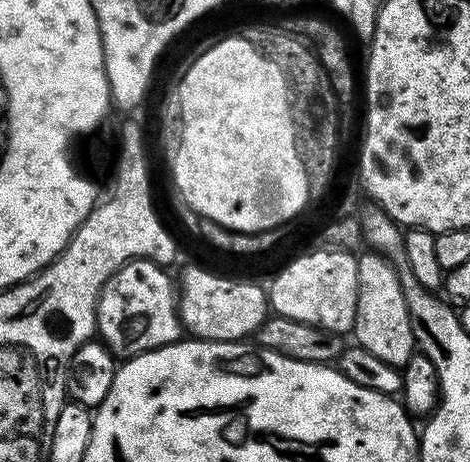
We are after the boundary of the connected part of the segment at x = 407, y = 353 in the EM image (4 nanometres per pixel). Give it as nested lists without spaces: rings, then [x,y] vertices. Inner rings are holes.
[[[374,252],[359,254],[359,299],[357,300],[357,312],[355,313],[355,324],[353,334],[359,337],[359,342],[364,351],[370,353],[377,360],[381,360],[383,365],[388,368],[406,367],[416,353],[415,337],[413,328],[409,320],[407,305],[403,299],[403,286],[399,282],[399,274],[396,267],[392,266],[382,255]]]

